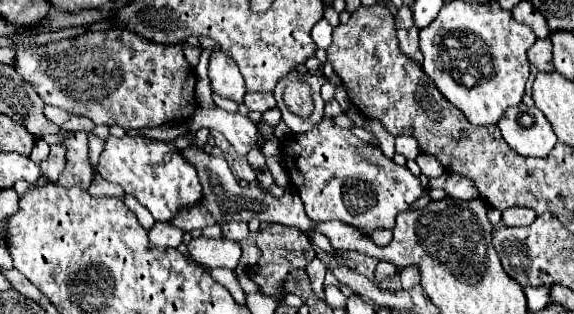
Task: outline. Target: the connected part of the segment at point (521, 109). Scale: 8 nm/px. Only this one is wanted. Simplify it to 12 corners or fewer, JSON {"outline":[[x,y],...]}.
{"outline":[[525,104],[497,122],[521,156],[547,156],[557,136],[547,118]]}

